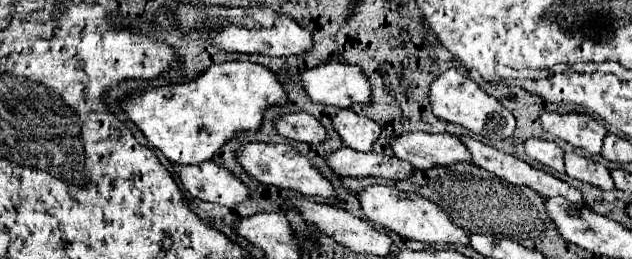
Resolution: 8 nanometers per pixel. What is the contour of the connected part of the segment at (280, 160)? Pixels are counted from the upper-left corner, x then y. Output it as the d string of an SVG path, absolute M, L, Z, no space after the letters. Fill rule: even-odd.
M244 143L236 151L236 161L242 165L242 169L254 177L256 181L264 185L274 185L274 187L284 187L284 189L294 189L306 197L322 195L322 197L334 197L332 185L320 175L316 167L310 165L306 157L302 157L292 145L286 143Z

